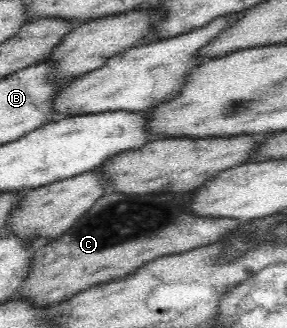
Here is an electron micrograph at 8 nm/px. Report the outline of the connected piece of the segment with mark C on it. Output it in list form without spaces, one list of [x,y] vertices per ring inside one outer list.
[[[109,191],[62,235],[53,238],[51,245],[34,252],[31,275],[16,296],[30,298],[36,307],[48,307],[95,285],[124,279],[157,257],[216,243],[241,224],[236,218],[194,214],[188,209],[194,199],[194,191],[140,195]]]

